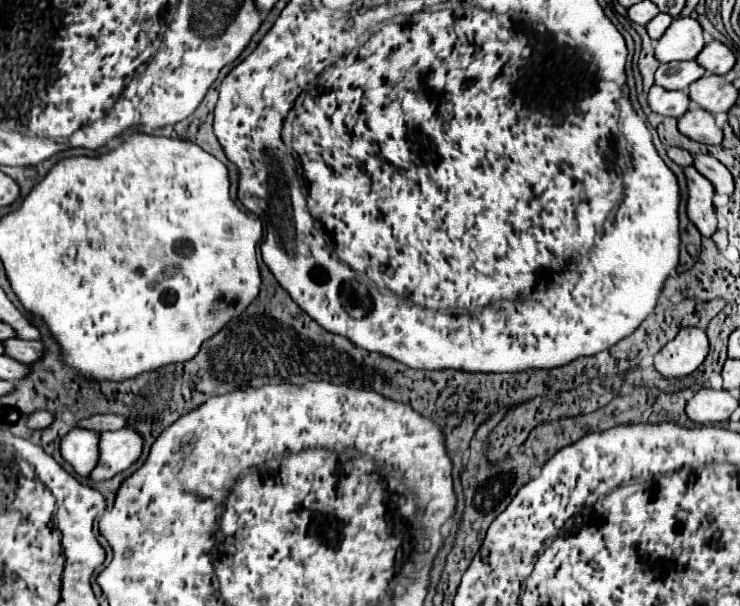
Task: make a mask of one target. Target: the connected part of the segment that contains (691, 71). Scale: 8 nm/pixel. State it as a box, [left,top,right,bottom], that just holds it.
[655,60,705,90]

